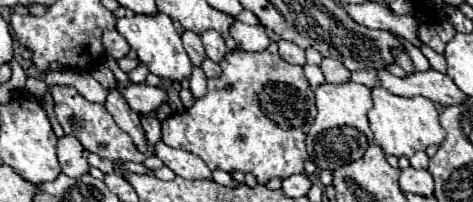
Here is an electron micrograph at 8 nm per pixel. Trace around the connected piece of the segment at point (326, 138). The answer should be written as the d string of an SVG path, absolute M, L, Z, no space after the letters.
M353 81L343 85L323 83L315 89L315 101L317 101L317 117L305 141L309 159L319 169L329 169L329 171L335 171L347 163L361 159L367 147L373 143L373 131L369 129L369 121L367 121L367 111L373 107L371 89Z

